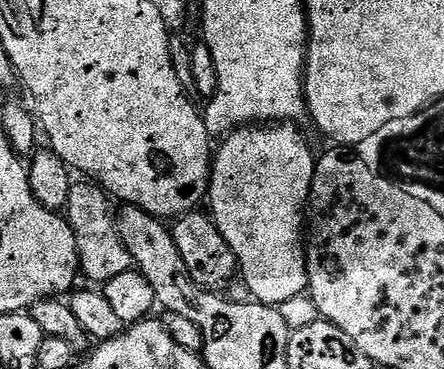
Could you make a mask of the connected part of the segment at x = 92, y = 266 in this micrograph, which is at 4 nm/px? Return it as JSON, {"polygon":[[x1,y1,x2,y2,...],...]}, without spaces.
{"polygon":[[80,180,73,183,70,190,70,200,66,207,66,217,75,232,78,244,81,273,94,284,103,284,114,279,121,272,133,267,132,257,126,249,120,233,117,231,116,216,110,206,109,195,95,183]]}

